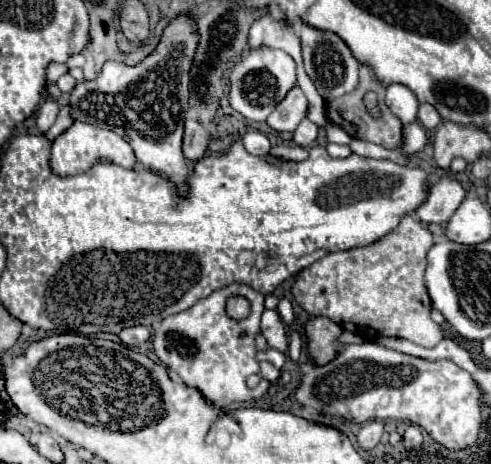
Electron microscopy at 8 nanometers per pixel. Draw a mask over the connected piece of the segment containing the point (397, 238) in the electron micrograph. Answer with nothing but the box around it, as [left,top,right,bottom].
[292,215,444,347]

